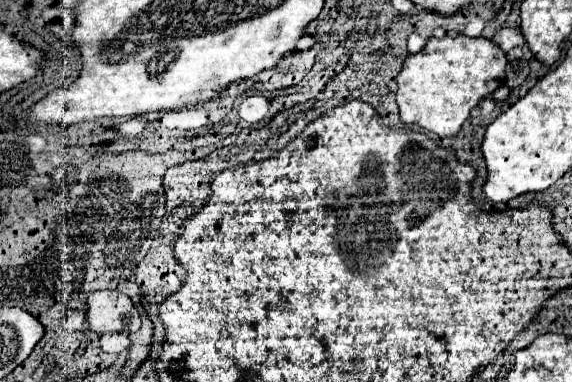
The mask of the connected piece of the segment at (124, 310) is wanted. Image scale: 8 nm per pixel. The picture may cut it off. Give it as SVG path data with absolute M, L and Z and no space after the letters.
M94 291L88 297L88 323L98 335L136 331L140 329L140 315L132 299L120 291Z

